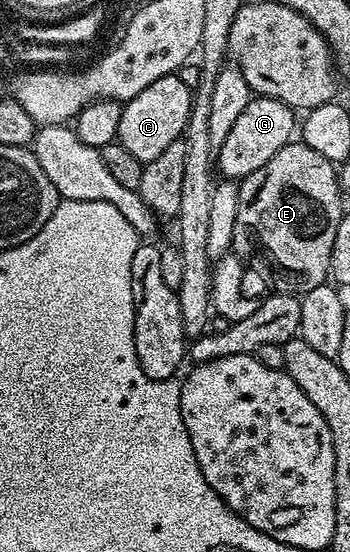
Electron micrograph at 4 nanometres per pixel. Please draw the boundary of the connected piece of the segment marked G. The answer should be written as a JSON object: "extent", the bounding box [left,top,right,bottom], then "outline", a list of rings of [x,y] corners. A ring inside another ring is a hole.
{"extent":[217,97,297,181],"outline":[[[253,97],[249,105],[245,105],[241,117],[229,129],[229,137],[217,148],[217,171],[223,179],[241,181],[253,169],[261,169],[277,149],[281,149],[285,144],[292,142],[294,133],[297,131],[297,115],[289,106],[276,99],[265,99]]]}

